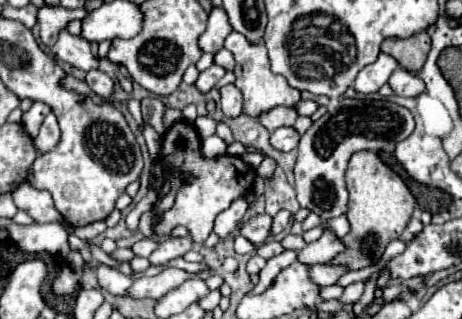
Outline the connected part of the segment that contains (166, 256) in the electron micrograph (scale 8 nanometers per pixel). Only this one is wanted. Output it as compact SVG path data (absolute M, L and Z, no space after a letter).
M166 237L164 241L158 243L158 247L152 251L148 259L152 265L164 265L176 257L182 257L190 249L192 249L190 237Z

